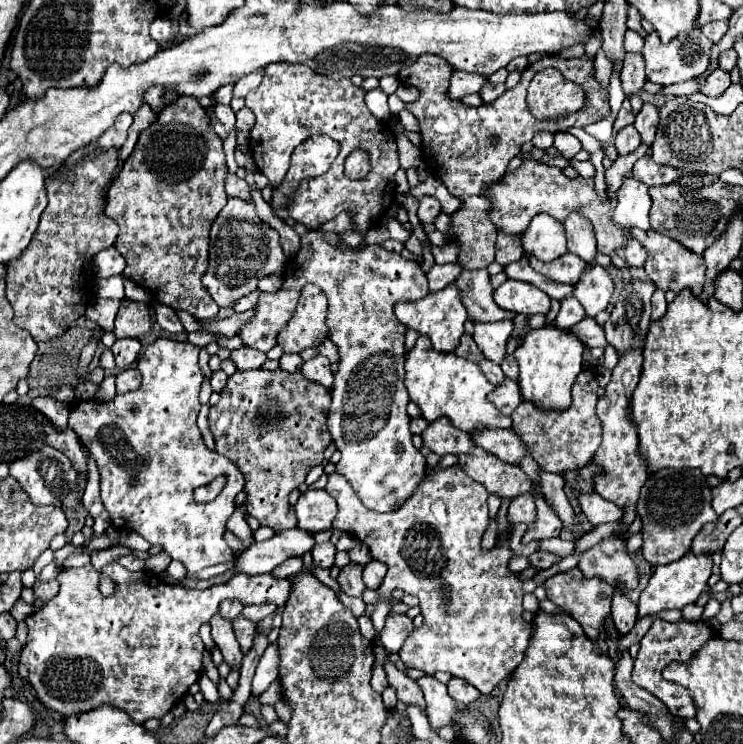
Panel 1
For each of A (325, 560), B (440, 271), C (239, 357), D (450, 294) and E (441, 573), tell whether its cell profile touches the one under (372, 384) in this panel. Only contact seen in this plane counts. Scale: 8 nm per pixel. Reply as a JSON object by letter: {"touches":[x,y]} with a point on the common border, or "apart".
{"A":"apart","B":{"touches":[428,282]},"C":{"touches":[256,348]},"D":{"touches":[406,300]},"E":{"touches":[362,502]}}

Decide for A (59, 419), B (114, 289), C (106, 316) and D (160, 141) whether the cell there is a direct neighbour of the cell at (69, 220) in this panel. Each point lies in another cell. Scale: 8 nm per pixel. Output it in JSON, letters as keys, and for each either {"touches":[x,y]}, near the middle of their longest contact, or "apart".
{"A":"apart","B":{"touches":[93,288]},"C":{"touches":[88,305]},"D":{"touches":[110,217]}}

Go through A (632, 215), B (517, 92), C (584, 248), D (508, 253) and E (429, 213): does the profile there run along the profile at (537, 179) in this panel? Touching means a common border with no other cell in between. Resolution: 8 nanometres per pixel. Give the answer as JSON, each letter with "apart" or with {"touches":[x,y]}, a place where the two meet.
{"A":{"touches":[614,220]},"B":{"touches":[490,202]},"C":{"touches":[587,222]},"D":{"touches":[509,233]},"E":"apart"}

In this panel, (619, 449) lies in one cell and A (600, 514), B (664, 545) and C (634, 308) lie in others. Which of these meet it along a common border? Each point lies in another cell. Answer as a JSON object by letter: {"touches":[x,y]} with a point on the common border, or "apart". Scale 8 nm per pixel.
{"A":{"touches":[610,501]},"B":{"touches":[639,494]},"C":{"touches":[631,349]}}

